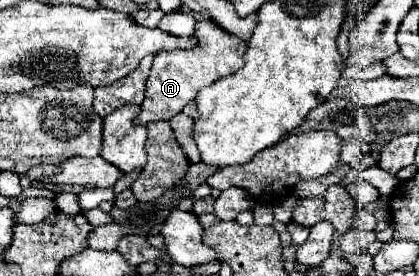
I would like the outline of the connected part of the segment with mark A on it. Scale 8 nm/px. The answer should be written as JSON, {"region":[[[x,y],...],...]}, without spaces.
{"region":[[[200,20],[194,36],[198,38],[198,46],[194,50],[172,50],[154,56],[154,64],[146,80],[146,98],[142,100],[140,114],[134,118],[134,122],[148,124],[154,120],[170,120],[196,98],[198,90],[234,74],[234,70],[240,70],[244,64],[246,46],[238,38],[232,38],[232,34],[226,34],[222,28],[212,26],[212,22]]]}

